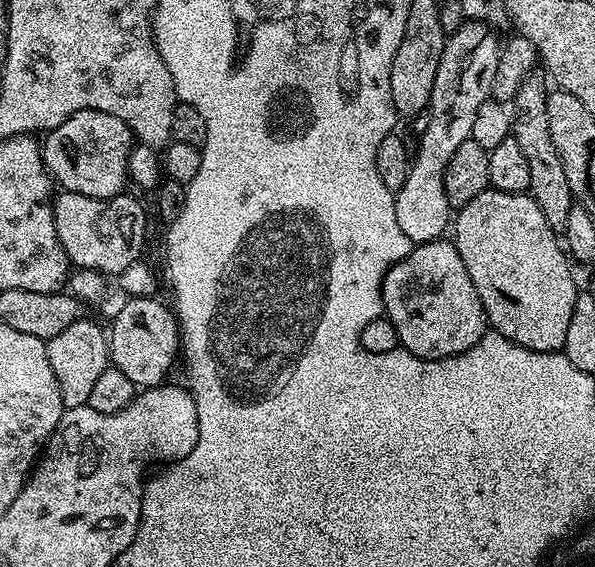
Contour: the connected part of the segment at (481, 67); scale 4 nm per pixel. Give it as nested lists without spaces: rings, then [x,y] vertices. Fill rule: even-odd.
[[[467,20],[455,33],[448,35],[443,48],[443,56],[439,60],[439,68],[435,72],[435,84],[431,88],[431,100],[427,107],[431,121],[427,124],[427,132],[419,135],[421,142],[415,146],[411,165],[407,172],[407,180],[403,180],[403,188],[395,191],[395,220],[399,220],[399,228],[403,228],[403,236],[407,236],[414,244],[435,242],[441,234],[450,229],[451,207],[445,191],[445,172],[451,156],[469,139],[471,124],[475,120],[475,112],[479,112],[479,104],[490,101],[495,84],[495,68],[499,64],[501,46],[492,29],[484,22]]]

